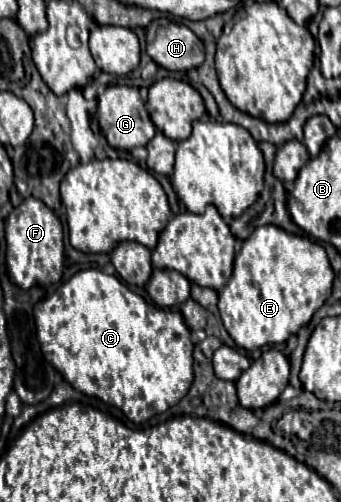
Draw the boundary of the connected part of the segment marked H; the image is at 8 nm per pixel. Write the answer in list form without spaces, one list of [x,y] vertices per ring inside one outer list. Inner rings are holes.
[[[156,19],[146,29],[146,53],[168,71],[188,71],[204,63],[202,41],[186,27]]]

